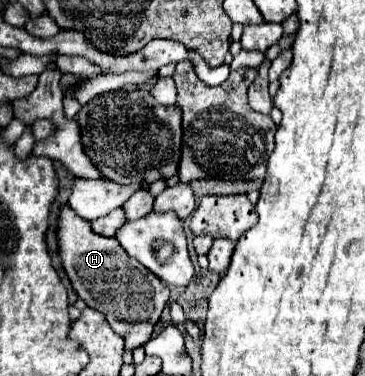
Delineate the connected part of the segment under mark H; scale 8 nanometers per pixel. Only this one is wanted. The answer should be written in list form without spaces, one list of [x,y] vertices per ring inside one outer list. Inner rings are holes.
[[[68,204],[60,206],[56,238],[58,256],[78,298],[82,298],[86,306],[106,316],[114,332],[124,338],[126,350],[132,352],[144,346],[150,340],[154,326],[160,320],[160,314],[170,298],[168,286],[150,270],[146,270],[136,258],[128,256],[116,238],[94,234],[90,222],[72,212]]]

